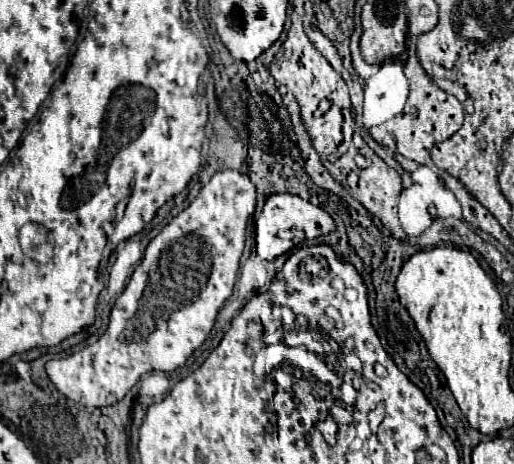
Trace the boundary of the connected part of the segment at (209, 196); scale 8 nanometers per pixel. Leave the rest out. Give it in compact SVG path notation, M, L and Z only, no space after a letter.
M238 170L216 172L210 178L210 182L202 186L196 200L186 210L182 210L148 244L142 262L138 264L128 286L116 300L112 308L110 326L100 336L100 340L72 354L66 360L58 360L58 362L50 360L46 364L46 374L56 384L56 388L74 402L80 402L84 406L104 408L114 400L114 396L120 402L144 372L152 372L152 370L172 372L184 366L190 354L202 346L202 342L206 340L206 336L214 326L220 308L234 292L238 262L244 252L246 224L252 218L254 210L256 210L256 186L252 184L252 180Z

